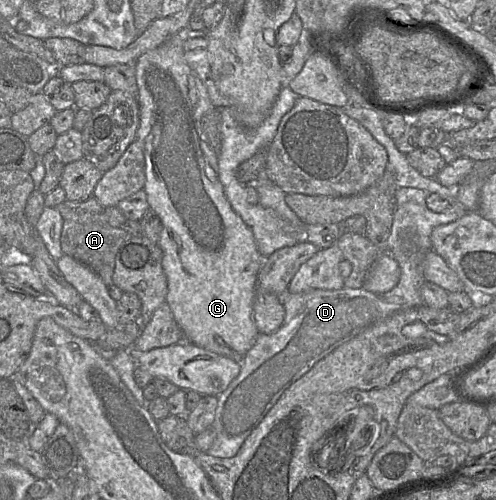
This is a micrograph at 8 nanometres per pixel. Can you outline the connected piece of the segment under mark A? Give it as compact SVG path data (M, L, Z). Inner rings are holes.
M93 196L82 202L65 201L55 207L63 218L61 248L80 263L97 273L107 286L113 285L115 257L122 244L131 236L127 231L112 227L106 217L105 207Z

